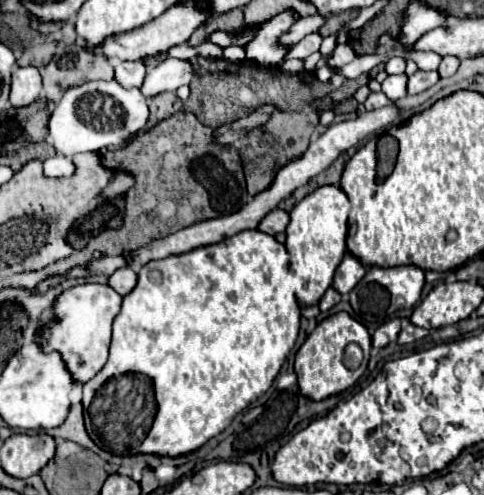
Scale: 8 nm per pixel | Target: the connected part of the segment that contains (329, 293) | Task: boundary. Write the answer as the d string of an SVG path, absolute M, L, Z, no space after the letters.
M329 287L329 289L325 291L325 295L321 297L321 301L319 301L319 309L325 313L325 311L327 311L327 309L331 309L339 299L341 299L341 295L339 295L333 287Z

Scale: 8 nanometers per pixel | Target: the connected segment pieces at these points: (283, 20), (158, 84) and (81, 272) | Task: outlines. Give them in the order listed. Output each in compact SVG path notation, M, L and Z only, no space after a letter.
M291 9L263 21L257 27L251 27L251 33L255 35L243 49L247 53L247 59L265 65L265 67L277 67L285 59L285 55L291 51L289 45L281 43L281 35L291 29L293 23L299 21L299 15Z
M165 59L157 67L147 71L147 77L141 85L141 93L145 99L153 99L165 91L177 91L181 85L191 81L191 65L189 61L179 59Z
M121 255L117 257L105 257L105 259L93 259L87 267L77 267L69 273L69 277L89 277L89 275L95 275L95 273L105 273L105 275L111 275L115 269L127 265L125 259Z

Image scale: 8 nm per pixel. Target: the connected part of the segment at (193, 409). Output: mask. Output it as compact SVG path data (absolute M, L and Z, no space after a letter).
M247 229L247 231L241 231L233 237L227 237L223 239L221 243L215 243L215 245L207 245L207 247L197 247L189 253L181 253L181 255L169 255L165 259L159 259L159 261L149 261L147 265L143 265L139 269L139 277L137 277L137 287L123 297L123 305L121 305L121 311L119 315L115 317L115 323L113 323L113 341L111 341L111 351L109 351L109 361L105 363L105 367L91 379L83 385L83 397L82 403L85 416L85 428L94 441L94 443L106 450L101 443L101 437L97 433L97 429L91 423L91 417L88 414L88 408L93 401L97 391L103 386L107 379L124 375L125 373L141 373L153 379L153 385L155 385L155 397L156 401L161 401L161 409L157 409L151 431L147 433L147 437L137 448L129 451L130 454L144 453L144 454L157 454L157 455L169 455L169 457L177 457L177 455L187 455L195 449L199 449L203 443L207 443L213 435L221 433L229 423L231 419L247 409L253 401L257 401L273 383L273 379L277 377L281 365L285 363L291 347L295 345L295 339L299 335L299 319L301 319L301 309L299 309L299 303L297 303L297 297L293 293L293 287L291 287L291 269L289 269L289 253L285 249L283 243L279 243L273 235L269 233L263 233L259 229Z

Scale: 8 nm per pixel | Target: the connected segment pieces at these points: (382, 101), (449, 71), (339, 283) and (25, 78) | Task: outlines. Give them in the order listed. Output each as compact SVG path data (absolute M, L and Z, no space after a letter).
M381 91L379 93L369 93L369 97L367 97L367 101L363 105L365 105L367 111L373 111L373 109L381 109L381 107L389 105L389 99Z
M443 57L443 61L441 61L437 71L439 71L441 77L451 77L451 75L455 75L457 67L459 67L459 59L457 57Z
M345 253L341 265L337 267L335 279L333 279L333 287L339 293L349 293L357 281L361 281L361 277L365 275L365 265L351 253Z
M33 65L15 67L13 81L11 81L11 95L9 101L13 107L31 105L41 97L41 75L39 69Z

